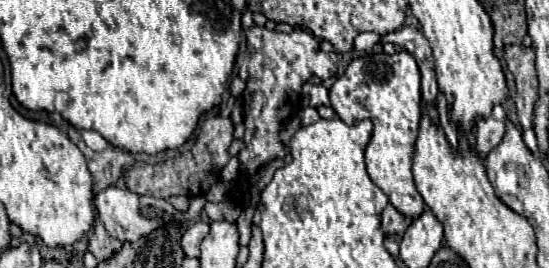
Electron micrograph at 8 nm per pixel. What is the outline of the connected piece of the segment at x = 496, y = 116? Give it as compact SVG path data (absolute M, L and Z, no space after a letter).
M501 104L493 106L491 116L487 118L479 118L475 122L475 140L477 140L477 152L479 154L487 154L491 148L495 148L505 134L505 110L501 108Z

